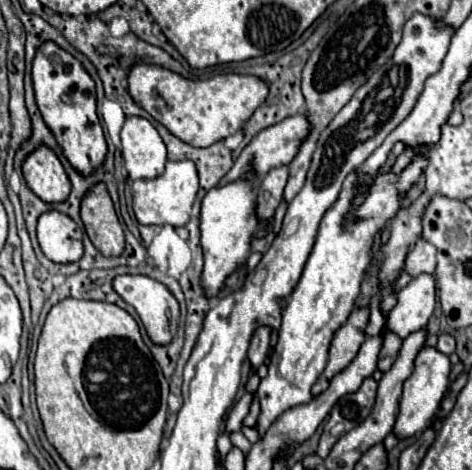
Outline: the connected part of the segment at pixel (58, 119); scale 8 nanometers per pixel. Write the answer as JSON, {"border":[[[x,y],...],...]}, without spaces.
{"border":[[[45,41],[37,49],[33,59],[33,89],[37,107],[57,137],[65,157],[79,173],[91,173],[101,165],[107,153],[107,143],[103,135],[101,121],[97,117],[97,95],[95,95],[95,81],[83,69],[83,65],[65,49],[61,49],[53,41]]]}

